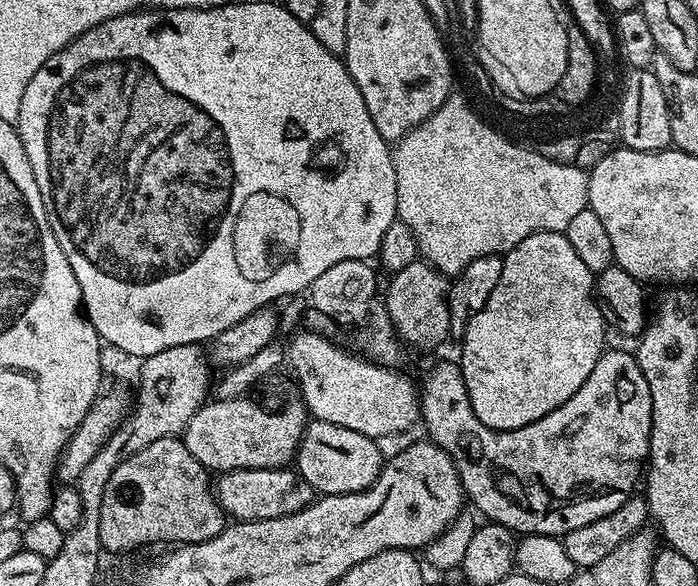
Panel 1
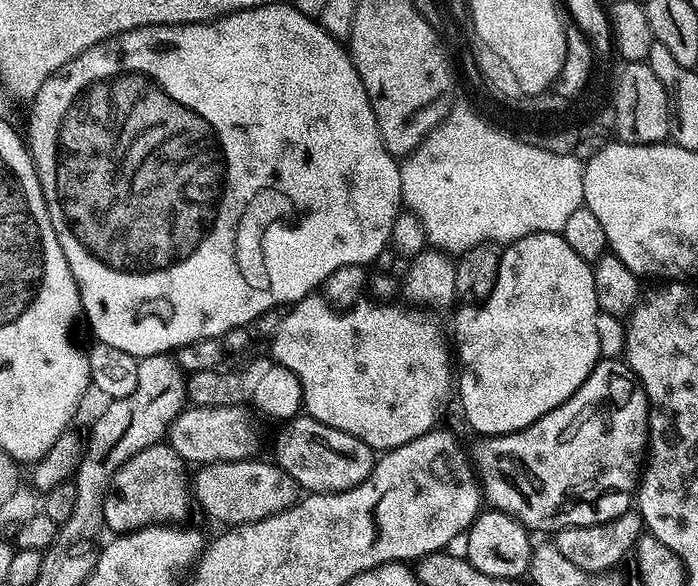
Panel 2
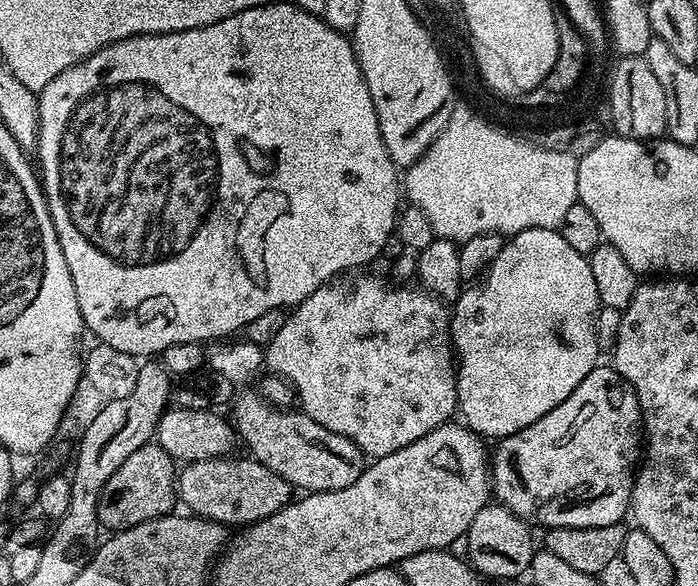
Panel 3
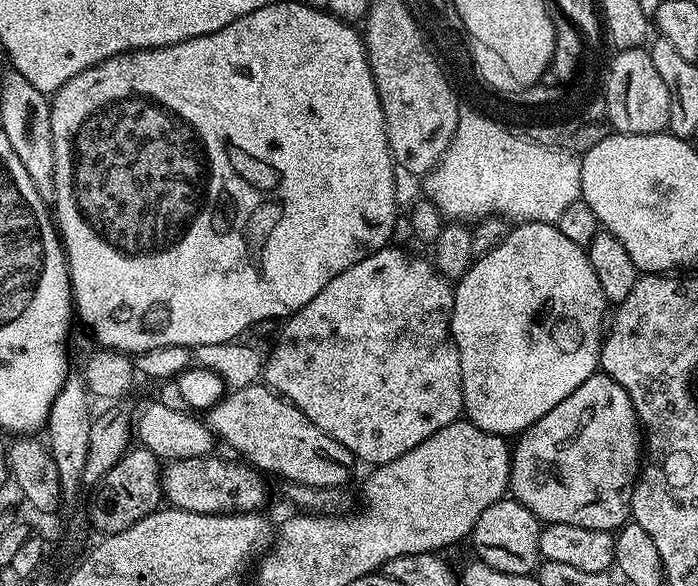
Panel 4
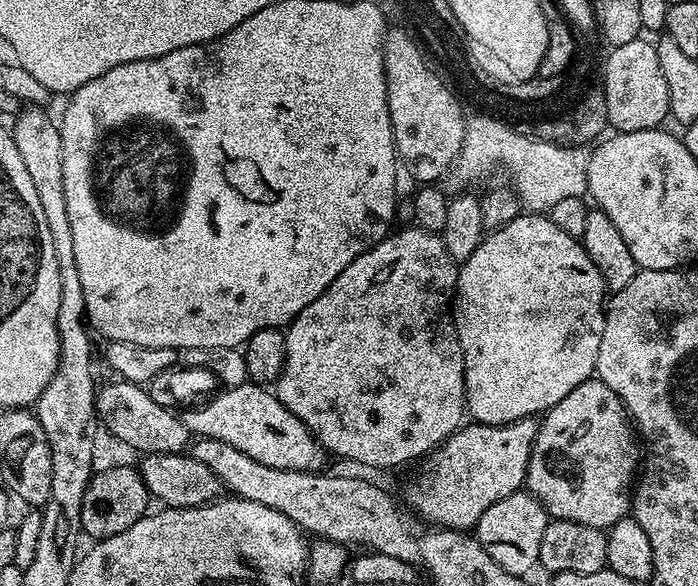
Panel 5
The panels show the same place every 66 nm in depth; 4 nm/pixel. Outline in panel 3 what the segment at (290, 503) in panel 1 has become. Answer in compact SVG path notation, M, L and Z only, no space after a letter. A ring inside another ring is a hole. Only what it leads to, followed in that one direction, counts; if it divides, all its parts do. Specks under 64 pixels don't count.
M220 457L218 459L189 461L181 467L177 475L177 497L182 504L185 503L189 507L187 509L193 515L212 520L217 524L242 528L273 516L284 509L288 503L291 503L294 490L291 484L286 482L276 471L262 466L261 463L251 458L243 458L244 460L238 461L232 459Z

